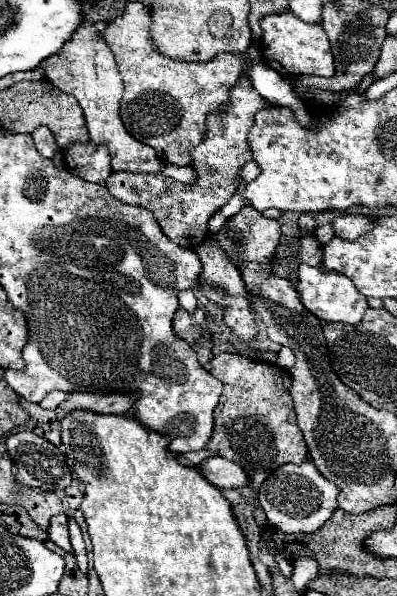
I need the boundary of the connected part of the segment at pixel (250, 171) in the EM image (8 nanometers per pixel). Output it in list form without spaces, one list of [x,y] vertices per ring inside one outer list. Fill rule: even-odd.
[[[251,160],[248,163],[246,163],[246,165],[244,165],[240,175],[246,183],[249,183],[254,179],[256,179],[256,177],[258,177],[260,172],[261,170],[259,166],[256,164],[256,162]]]

